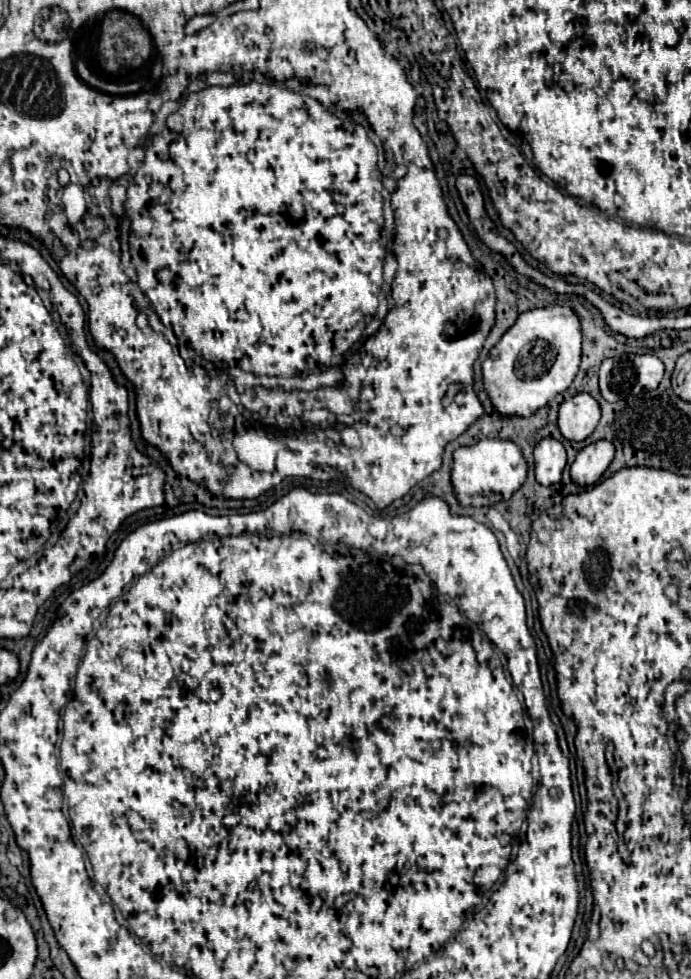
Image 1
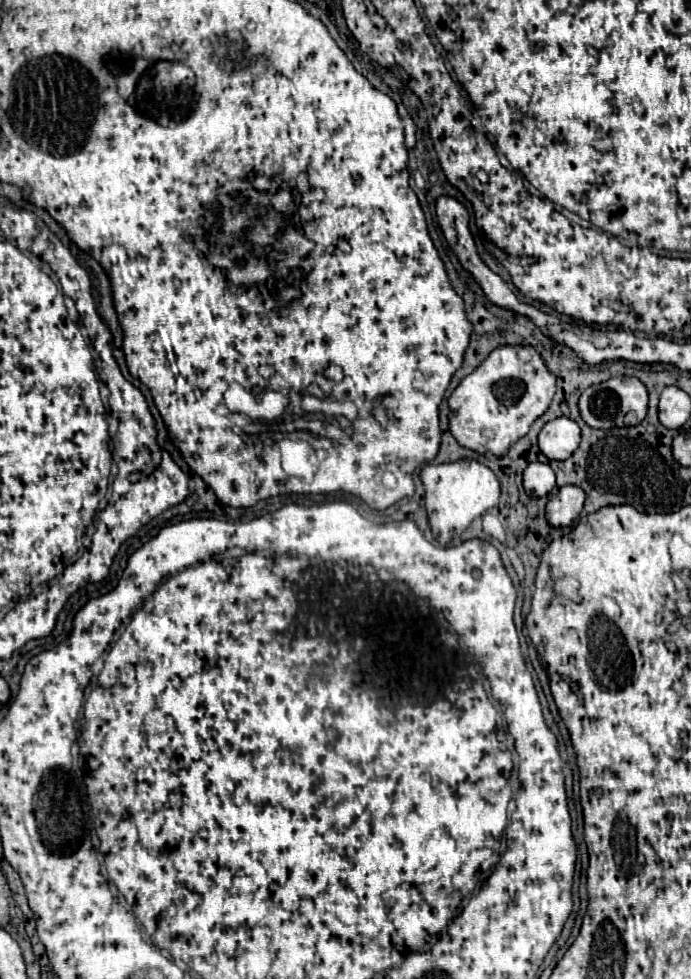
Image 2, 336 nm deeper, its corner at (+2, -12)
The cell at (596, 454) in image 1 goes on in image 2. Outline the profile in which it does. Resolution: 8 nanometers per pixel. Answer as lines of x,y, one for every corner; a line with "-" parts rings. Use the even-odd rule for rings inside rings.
564,486
558,490
556,496
552,496
546,504
546,520
550,526
570,526
578,514
582,512
582,504
586,500
586,494
578,486

